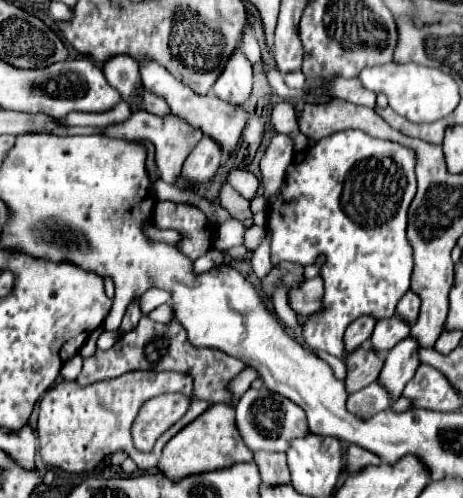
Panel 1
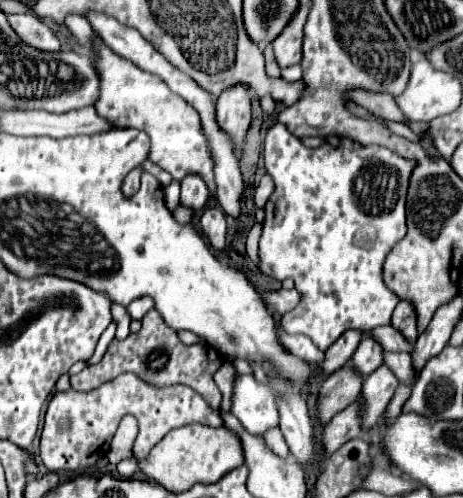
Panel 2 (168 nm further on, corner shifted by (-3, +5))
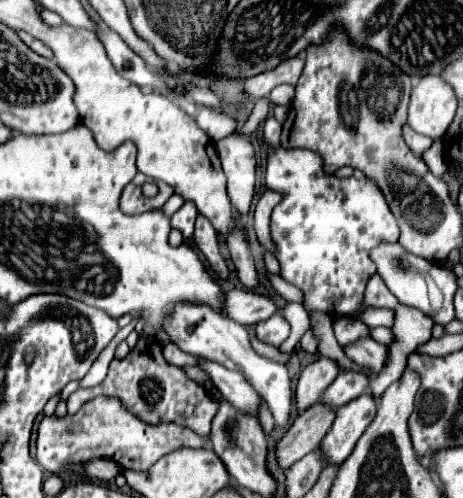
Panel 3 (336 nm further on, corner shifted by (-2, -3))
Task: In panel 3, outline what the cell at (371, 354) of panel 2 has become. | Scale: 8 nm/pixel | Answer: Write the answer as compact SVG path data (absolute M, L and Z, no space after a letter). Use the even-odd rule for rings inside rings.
M341 372L333 384L325 390L323 398L319 400L321 404L337 410L339 406L345 406L347 402L359 398L369 386L369 378L361 376L361 374L353 374L353 372Z

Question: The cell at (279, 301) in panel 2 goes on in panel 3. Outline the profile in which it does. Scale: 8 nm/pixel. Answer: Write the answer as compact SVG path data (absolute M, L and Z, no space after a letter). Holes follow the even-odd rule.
M233 288L225 292L223 312L239 324L255 326L261 320L267 320L275 314L275 304L267 296L253 294L245 288Z

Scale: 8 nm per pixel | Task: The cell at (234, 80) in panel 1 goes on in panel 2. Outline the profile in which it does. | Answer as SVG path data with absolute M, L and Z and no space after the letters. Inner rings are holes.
M246 84L228 86L218 96L216 104L218 124L222 124L226 132L230 132L230 136L236 142L236 150L242 148L246 130L250 126L250 110L252 110L250 104L252 104L252 90Z

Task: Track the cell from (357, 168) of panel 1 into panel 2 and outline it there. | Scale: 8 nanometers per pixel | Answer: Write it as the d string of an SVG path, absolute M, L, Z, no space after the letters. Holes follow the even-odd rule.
M276 122L268 134L266 134L266 142L264 142L264 162L266 162L266 170L268 174L272 176L274 180L274 192L270 194L268 202L266 202L266 218L264 218L264 224L262 224L262 236L260 236L260 242L258 242L258 268L276 278L276 280L284 280L284 278L292 278L296 282L296 288L298 292L302 294L302 302L298 304L298 308L294 308L294 312L288 312L282 316L280 320L280 326L284 332L288 334L306 334L312 338L312 342L320 348L320 350L328 350L338 338L342 332L350 330L350 328L362 328L364 332L372 332L374 328L378 326L386 326L390 324L392 320L392 312L396 308L396 304L400 302L400 298L386 286L384 282L384 272L382 272L382 266L384 266L384 260L386 256L390 254L392 246L396 242L400 242L404 236L406 236L406 192L408 192L408 184L410 184L410 176L414 172L414 166L416 162L414 160L406 160L402 156L398 156L396 152L384 148L384 146L376 146L376 144L370 144L370 146L364 146L364 144L358 144L356 140L352 140L350 136L340 136L340 144L334 148L330 146L326 150L326 144L318 146L318 148L306 148L302 146L302 142L292 136L288 132L288 128L280 122Z

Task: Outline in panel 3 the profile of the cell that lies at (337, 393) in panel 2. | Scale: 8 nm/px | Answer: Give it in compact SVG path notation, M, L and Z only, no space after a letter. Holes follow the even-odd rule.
M321 404L299 414L289 430L283 434L283 438L277 442L275 460L279 468L287 470L305 454L317 450L321 436L325 436L329 424L333 424L333 416L335 412L329 412L329 408L321 408Z

